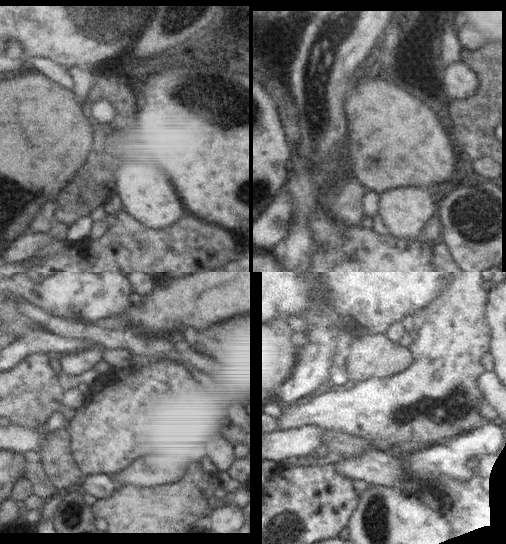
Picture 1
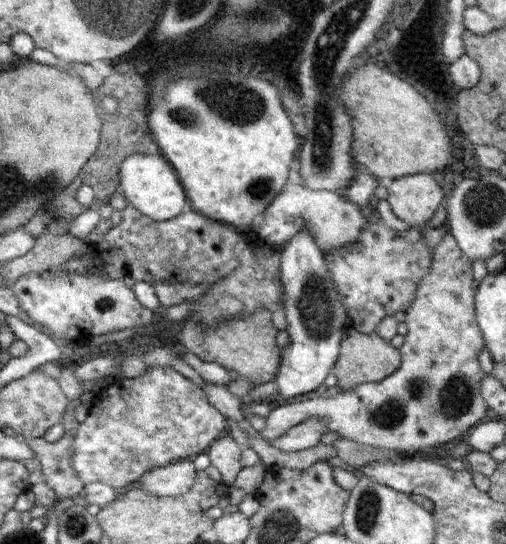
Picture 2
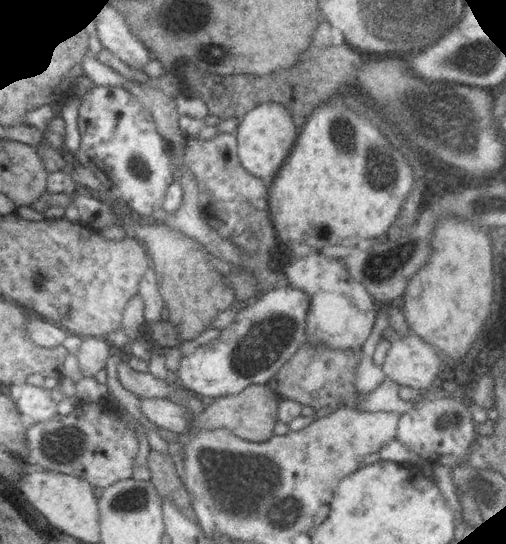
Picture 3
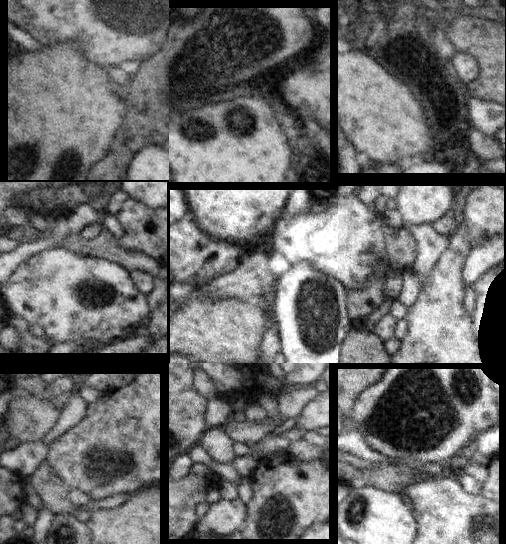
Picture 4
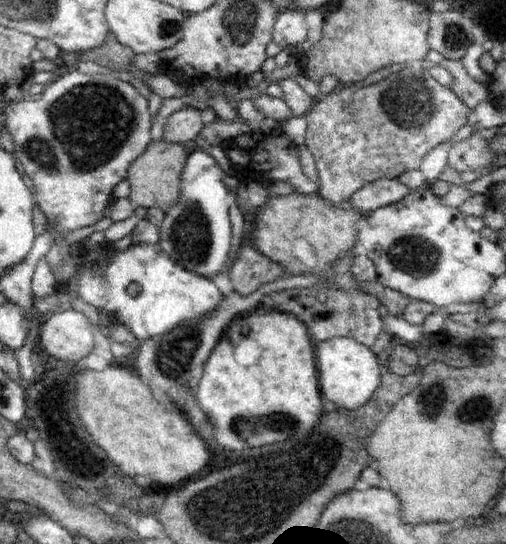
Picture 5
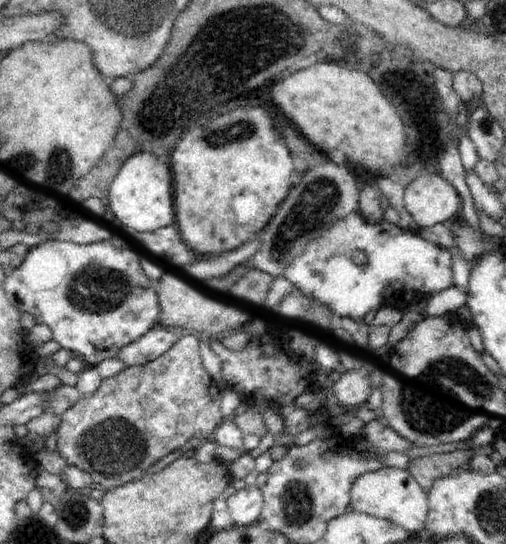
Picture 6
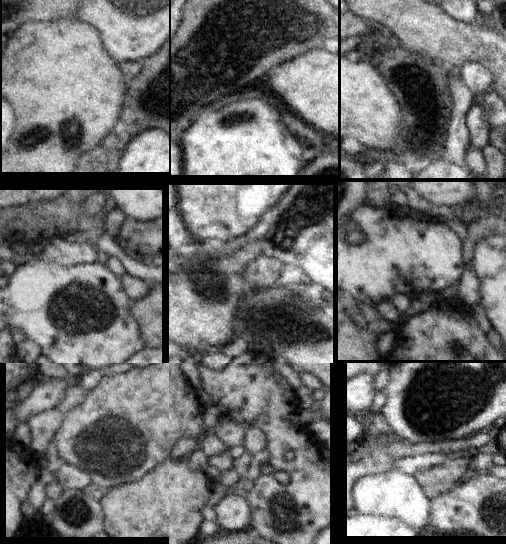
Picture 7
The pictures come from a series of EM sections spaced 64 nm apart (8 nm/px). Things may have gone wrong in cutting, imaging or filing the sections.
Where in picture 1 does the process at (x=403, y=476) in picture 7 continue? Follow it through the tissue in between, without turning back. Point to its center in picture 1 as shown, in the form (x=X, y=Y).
(x=393, y=526)

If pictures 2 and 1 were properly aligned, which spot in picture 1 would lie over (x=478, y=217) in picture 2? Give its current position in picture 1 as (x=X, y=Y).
(x=474, y=228)

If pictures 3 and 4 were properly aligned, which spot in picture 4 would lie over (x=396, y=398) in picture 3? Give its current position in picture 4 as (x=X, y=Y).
(x=437, y=234)

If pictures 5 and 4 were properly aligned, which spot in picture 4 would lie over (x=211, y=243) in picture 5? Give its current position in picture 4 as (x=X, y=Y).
(x=298, y=305)

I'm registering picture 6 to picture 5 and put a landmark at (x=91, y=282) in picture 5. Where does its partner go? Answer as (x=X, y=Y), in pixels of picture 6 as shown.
(x=406, y=260)

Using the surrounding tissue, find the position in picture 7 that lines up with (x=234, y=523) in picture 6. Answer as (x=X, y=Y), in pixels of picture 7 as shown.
(x=221, y=532)

